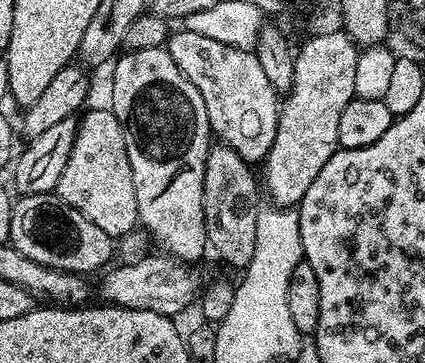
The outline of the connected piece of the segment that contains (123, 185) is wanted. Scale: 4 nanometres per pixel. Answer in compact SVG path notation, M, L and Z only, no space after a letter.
M111 108L90 109L79 118L73 150L54 193L74 207L74 211L82 211L82 215L86 215L94 227L102 227L108 237L119 239L133 232L140 219L130 155L126 151L122 123L118 123Z

